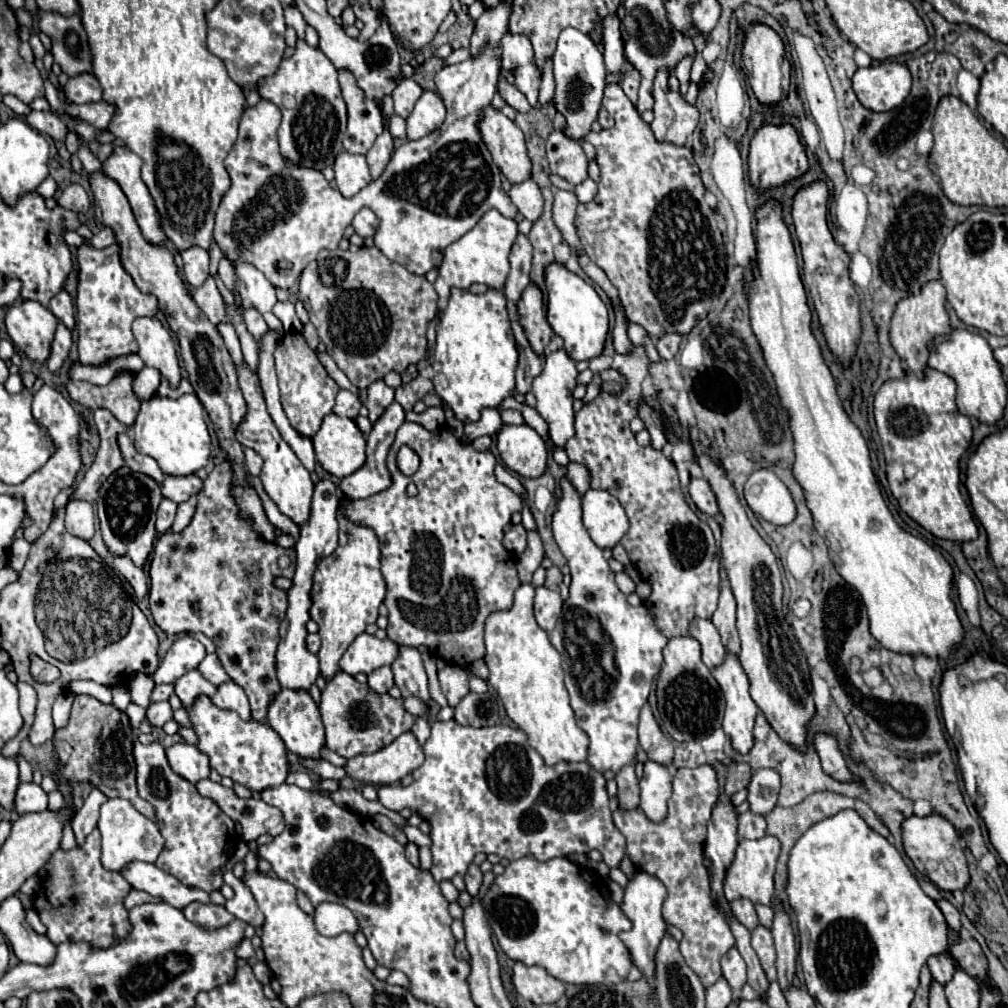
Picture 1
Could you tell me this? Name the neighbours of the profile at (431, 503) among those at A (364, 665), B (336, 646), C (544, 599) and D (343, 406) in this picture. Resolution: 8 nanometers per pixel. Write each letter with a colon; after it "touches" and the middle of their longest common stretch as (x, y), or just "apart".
A: touches (392, 640)
B: touches (379, 546)
C: apart
D: apart

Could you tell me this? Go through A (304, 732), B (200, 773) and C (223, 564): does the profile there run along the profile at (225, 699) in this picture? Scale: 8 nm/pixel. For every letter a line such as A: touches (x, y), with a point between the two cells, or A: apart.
A: apart
B: apart
C: touches (245, 694)

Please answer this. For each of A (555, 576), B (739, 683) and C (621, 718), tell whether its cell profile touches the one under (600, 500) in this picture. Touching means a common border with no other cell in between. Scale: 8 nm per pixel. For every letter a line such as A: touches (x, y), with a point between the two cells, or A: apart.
A: apart
B: apart
C: touches (586, 529)

